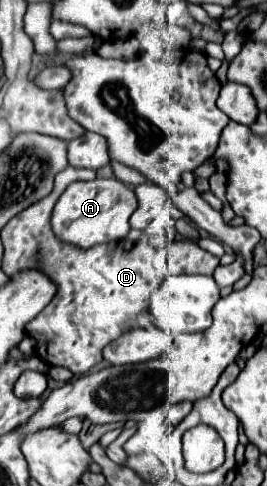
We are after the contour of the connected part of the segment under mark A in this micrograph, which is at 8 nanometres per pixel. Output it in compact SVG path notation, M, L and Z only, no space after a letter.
M93 179L75 181L59 197L53 215L51 229L59 241L71 243L79 249L89 249L99 243L119 241L129 233L129 217L137 209L137 197L119 179Z

